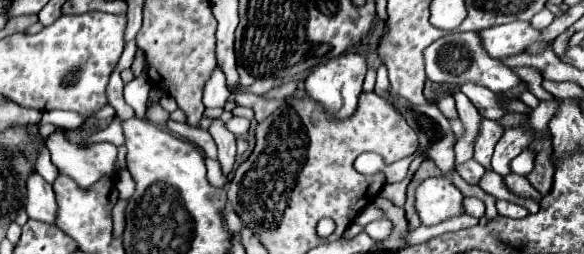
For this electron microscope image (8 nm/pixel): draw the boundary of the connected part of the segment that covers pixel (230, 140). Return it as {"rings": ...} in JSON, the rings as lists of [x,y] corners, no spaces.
{"rings":[[[218,118],[208,130],[212,138],[218,144],[218,162],[222,166],[222,174],[228,178],[228,174],[234,170],[236,162],[236,136],[224,128],[224,122]]]}

